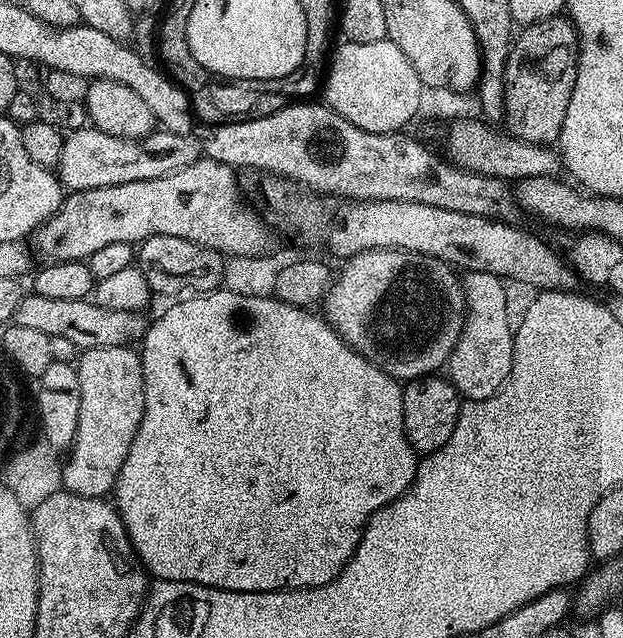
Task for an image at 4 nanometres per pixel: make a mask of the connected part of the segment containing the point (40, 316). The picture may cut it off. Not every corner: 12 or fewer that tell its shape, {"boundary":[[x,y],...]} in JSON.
{"boundary":[[82,297],[19,302],[18,324],[79,351],[142,342],[142,312]]}

